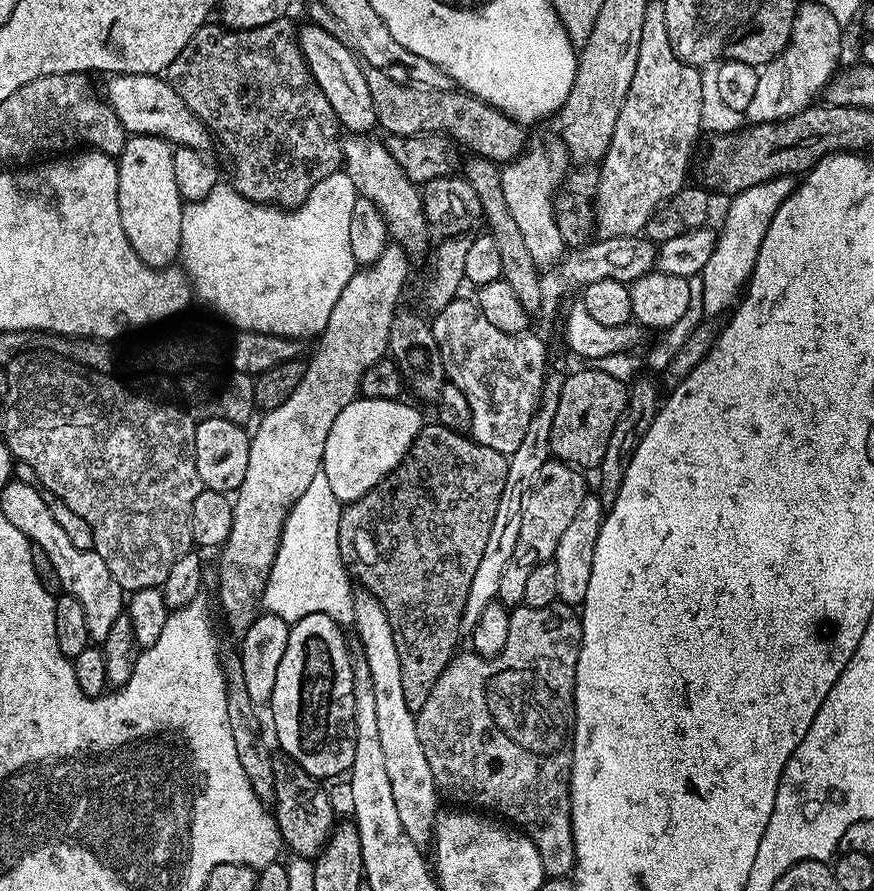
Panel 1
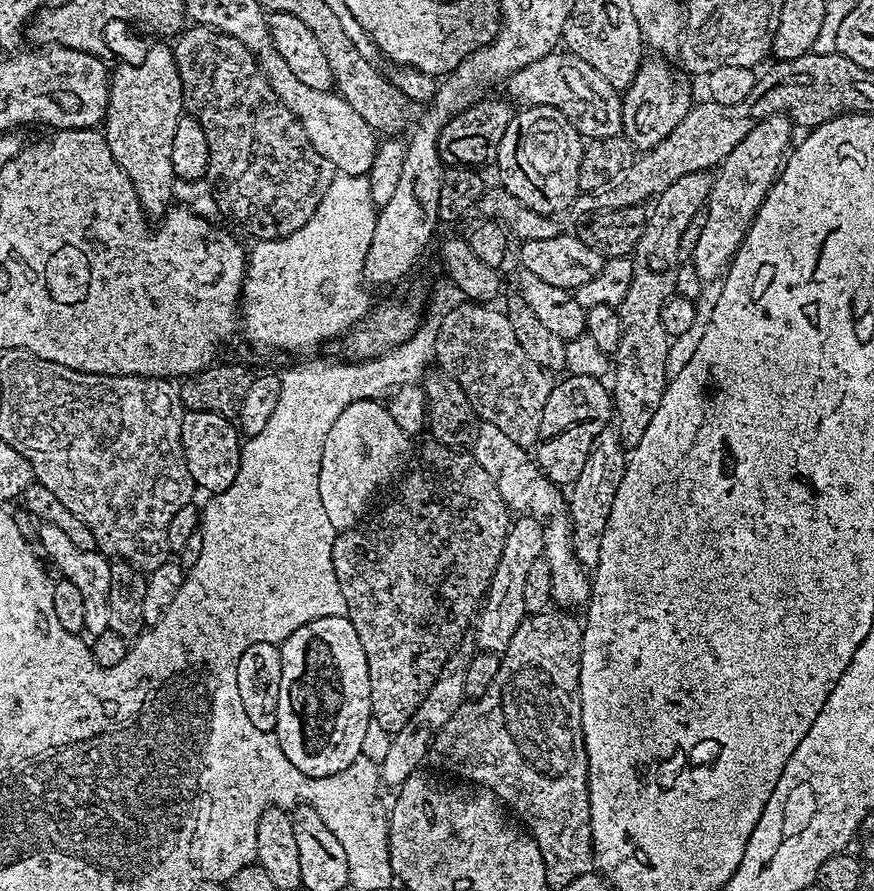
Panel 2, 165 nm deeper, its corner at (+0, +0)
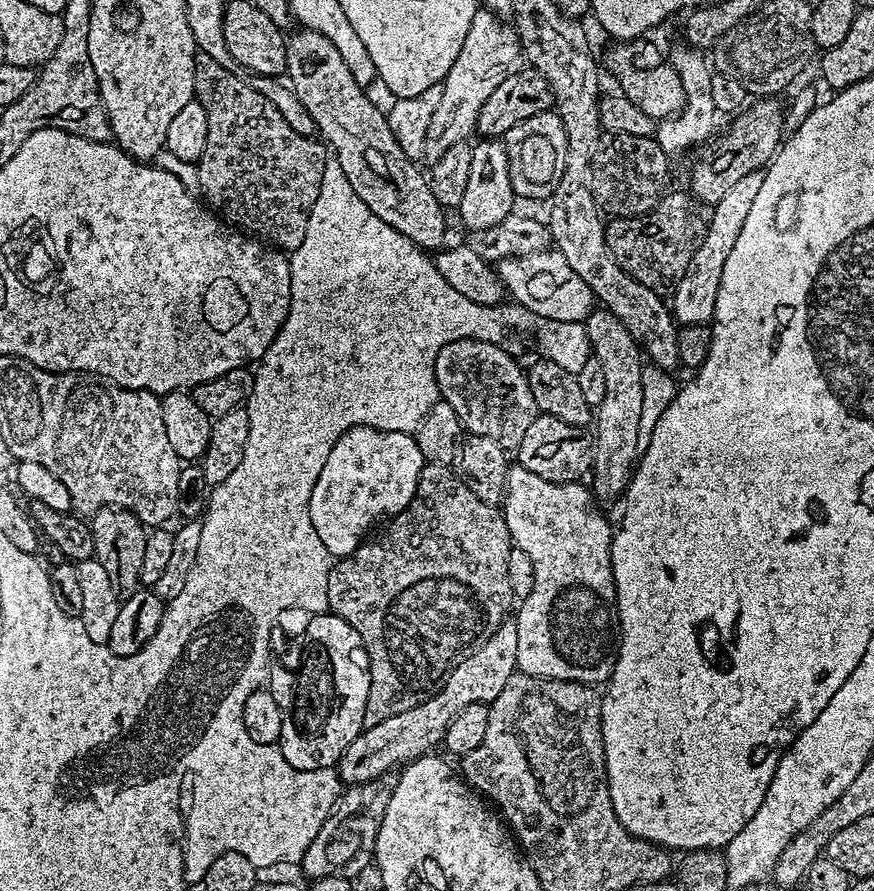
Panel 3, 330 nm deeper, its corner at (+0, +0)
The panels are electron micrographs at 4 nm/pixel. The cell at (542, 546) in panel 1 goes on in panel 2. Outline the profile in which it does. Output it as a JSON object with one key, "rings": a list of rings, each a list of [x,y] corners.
{"rings":[[[521,515],[517,520],[520,521],[517,524],[515,521],[508,529],[508,537],[502,546],[502,554],[498,558],[498,566],[494,570],[492,581],[484,594],[482,607],[478,612],[482,622],[500,622],[494,628],[512,628],[514,622],[521,624],[524,621],[526,601],[522,597],[524,597],[526,573],[530,571],[530,566],[534,566],[534,562],[541,559],[544,554],[542,524],[528,515]]]}

